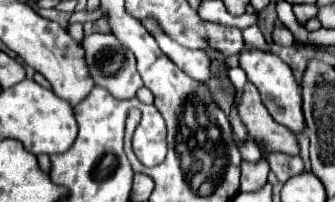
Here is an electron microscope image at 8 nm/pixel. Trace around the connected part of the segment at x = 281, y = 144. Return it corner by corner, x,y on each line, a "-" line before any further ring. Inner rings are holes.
250,81
244,87
242,103
238,109
240,109
240,117
242,117
244,125
248,127
248,133
252,139
264,141
264,145
268,145
270,151
282,151
282,153
290,153
290,155
300,153
296,135
288,127
284,127
272,119
272,115
268,113
266,105
260,99
258,89

